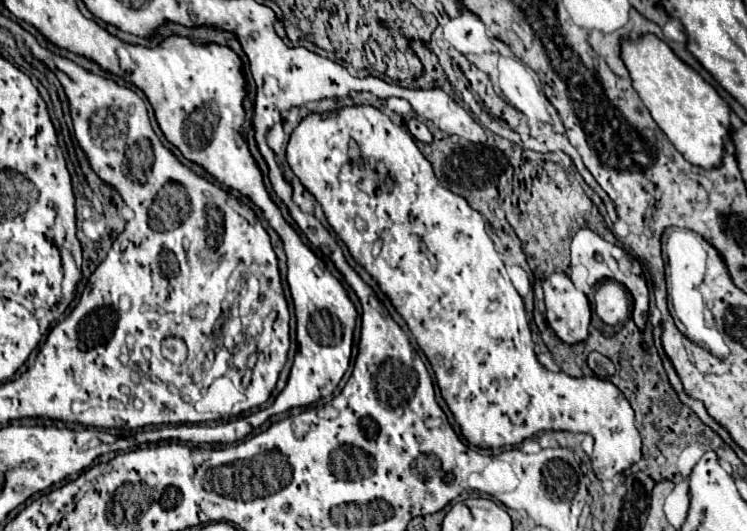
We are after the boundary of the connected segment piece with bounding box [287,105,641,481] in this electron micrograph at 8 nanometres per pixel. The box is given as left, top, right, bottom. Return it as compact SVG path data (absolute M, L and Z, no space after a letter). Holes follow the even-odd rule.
M371 105L313 113L293 131L287 145L287 161L305 189L323 205L329 225L343 239L355 261L363 265L373 279L377 279L381 291L407 321L435 371L443 399L469 443L491 449L519 445L523 439L539 431L589 433L595 439L591 463L601 481L611 479L641 459L641 437L633 423L633 409L611 381L597 377L575 379L563 371L553 373L537 361L523 299L513 287L505 263L485 231L483 215L471 209L461 195L439 185L431 163L423 157L409 131L393 125L385 113ZM351 141L359 145L361 157L375 157L387 165L389 179L395 187L377 187L375 195L369 197L359 187L339 181L339 169L349 159L347 153ZM377 241L381 241L381 249L373 255Z

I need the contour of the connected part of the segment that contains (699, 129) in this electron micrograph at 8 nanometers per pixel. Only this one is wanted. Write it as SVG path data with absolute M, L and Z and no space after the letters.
M643 35L637 41L621 43L621 57L631 73L633 87L649 109L655 123L669 137L675 149L691 163L703 169L717 169L723 165L725 137L731 135L731 107L699 73L685 65L669 49L665 41L655 35Z

